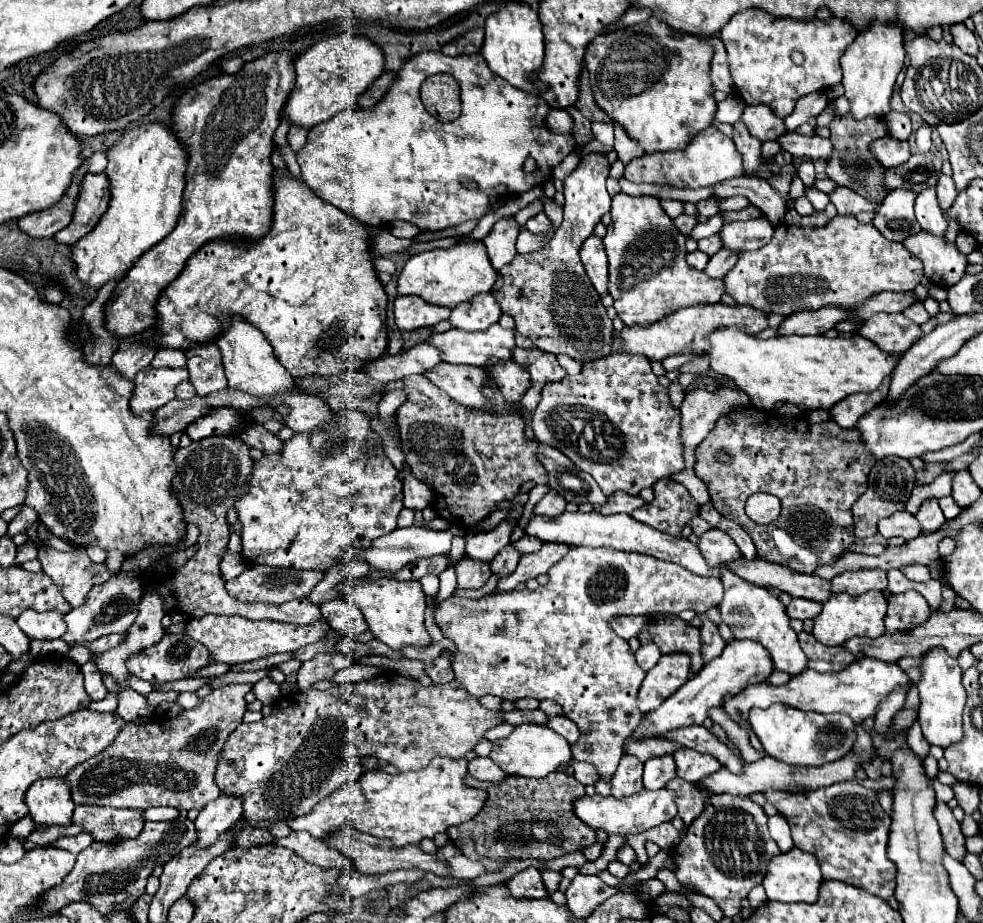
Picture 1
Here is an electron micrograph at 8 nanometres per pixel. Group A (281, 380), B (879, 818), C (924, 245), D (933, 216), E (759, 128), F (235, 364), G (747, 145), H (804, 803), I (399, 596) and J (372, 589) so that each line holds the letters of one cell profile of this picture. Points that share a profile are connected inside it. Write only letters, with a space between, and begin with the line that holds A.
A F
B H
C
D
E
G
I J

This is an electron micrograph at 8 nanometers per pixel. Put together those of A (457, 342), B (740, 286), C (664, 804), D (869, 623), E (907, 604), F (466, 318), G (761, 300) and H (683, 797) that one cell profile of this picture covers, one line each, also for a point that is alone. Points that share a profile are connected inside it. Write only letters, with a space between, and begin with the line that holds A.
A
B G
C
D
E
F
H

